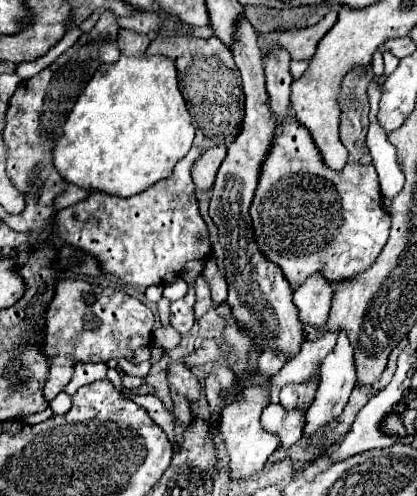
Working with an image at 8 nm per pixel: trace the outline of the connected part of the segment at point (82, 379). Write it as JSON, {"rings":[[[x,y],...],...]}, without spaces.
{"rings":[[[81,363],[81,365],[77,365],[75,377],[73,377],[73,381],[65,387],[65,391],[67,391],[69,395],[75,395],[79,387],[89,385],[89,383],[93,383],[93,381],[99,381],[99,379],[105,377],[105,375],[107,375],[107,367],[105,367],[105,365],[83,365],[83,363]]]}

